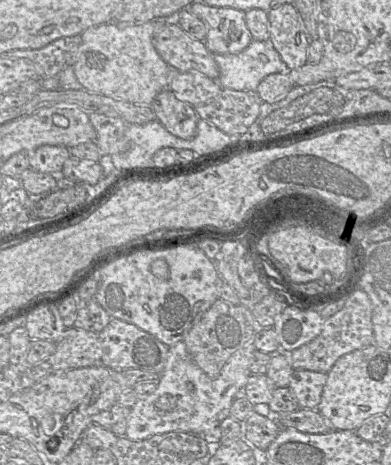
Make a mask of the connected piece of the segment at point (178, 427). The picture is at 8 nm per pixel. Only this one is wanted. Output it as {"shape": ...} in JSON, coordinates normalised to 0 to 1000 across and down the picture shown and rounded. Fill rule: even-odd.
{"shape":[[[468,731],[435,744],[430,770],[407,809],[399,839],[371,856],[353,856],[348,867],[332,877],[320,938],[332,946],[350,948],[440,927],[514,933],[532,908],[547,903],[550,895],[568,882],[586,880],[598,858],[619,845],[637,809],[645,804],[639,781],[652,753],[647,735],[632,738],[581,774],[552,813],[537,813],[499,783]]]}

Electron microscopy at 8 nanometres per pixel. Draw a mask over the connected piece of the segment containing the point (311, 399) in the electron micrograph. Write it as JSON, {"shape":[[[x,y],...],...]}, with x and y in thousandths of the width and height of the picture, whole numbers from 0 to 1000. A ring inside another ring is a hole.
{"shape":[[[752,794],[739,834],[765,877],[808,882],[836,819],[836,804],[775,794]]]}

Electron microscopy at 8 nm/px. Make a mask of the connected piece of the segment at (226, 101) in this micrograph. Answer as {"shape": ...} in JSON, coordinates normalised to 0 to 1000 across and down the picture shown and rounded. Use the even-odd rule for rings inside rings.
{"shape":[[[565,185],[560,209],[532,226],[496,230],[519,256],[586,292],[616,292],[650,265],[673,215],[655,196],[609,196]]]}

